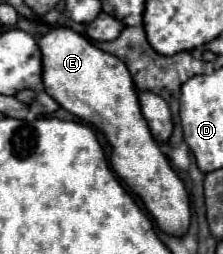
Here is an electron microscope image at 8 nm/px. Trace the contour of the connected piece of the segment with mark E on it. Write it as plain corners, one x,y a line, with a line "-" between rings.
55,26
53,30
45,32
37,44
41,50
41,80
45,92
61,108
107,136
109,144
113,146
113,170
135,194
141,196
161,230
169,234
183,234
191,216
185,184
153,140
125,64
117,60
117,56
99,50
93,42
67,26

